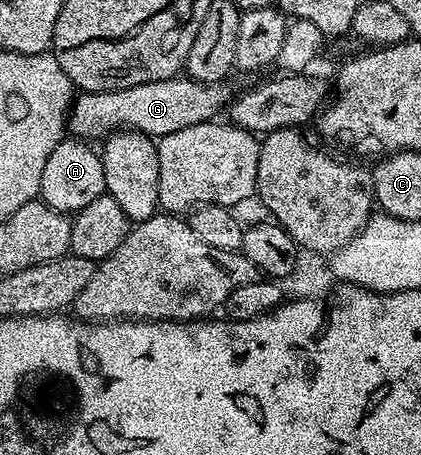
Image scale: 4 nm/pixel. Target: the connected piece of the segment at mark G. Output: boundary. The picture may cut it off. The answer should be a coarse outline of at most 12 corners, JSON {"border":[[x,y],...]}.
{"border":[[176,75],[80,92],[69,129],[106,139],[134,129],[152,139],[216,120],[227,83]]}

